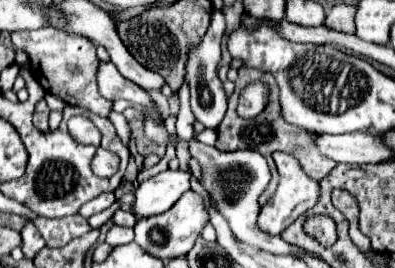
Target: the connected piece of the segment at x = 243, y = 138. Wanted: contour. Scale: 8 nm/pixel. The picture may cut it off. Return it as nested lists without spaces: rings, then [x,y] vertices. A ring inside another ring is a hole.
[[[241,67],[238,70],[238,80],[236,80],[236,90],[234,94],[228,98],[228,112],[224,116],[224,120],[220,122],[218,126],[218,142],[216,142],[216,148],[220,150],[240,150],[240,148],[252,148],[256,152],[260,152],[266,160],[268,160],[268,166],[272,170],[272,180],[268,184],[268,188],[262,192],[260,196],[260,204],[266,204],[270,200],[270,196],[276,192],[276,186],[278,186],[278,172],[276,172],[276,166],[274,166],[274,160],[272,160],[272,152],[280,150],[280,152],[286,152],[286,154],[292,154],[294,158],[300,160],[302,164],[302,170],[306,172],[306,176],[310,176],[312,180],[322,180],[336,164],[324,156],[320,156],[320,152],[316,150],[314,146],[314,134],[308,132],[308,130],[302,130],[302,128],[296,128],[296,126],[290,126],[286,124],[282,118],[280,118],[280,108],[274,108],[274,98],[278,98],[278,84],[274,82],[274,76],[272,74],[266,74],[261,70],[255,68]],[[261,81],[269,87],[269,100],[262,112],[262,116],[256,116],[254,120],[242,120],[236,112],[238,108],[238,96],[240,96],[240,90],[246,88],[249,82]]]

